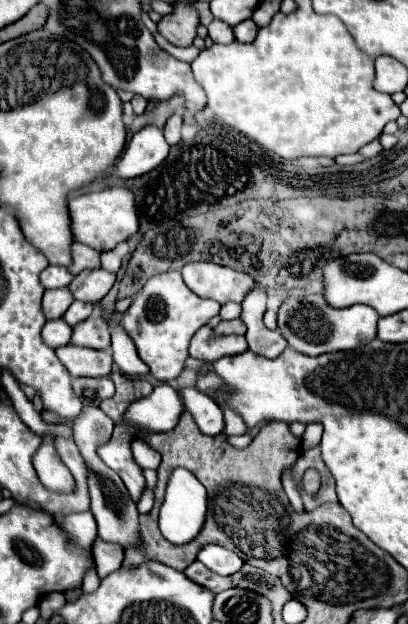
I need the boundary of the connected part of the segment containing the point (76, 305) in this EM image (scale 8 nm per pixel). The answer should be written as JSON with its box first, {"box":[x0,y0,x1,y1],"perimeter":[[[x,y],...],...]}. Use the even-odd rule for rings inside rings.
{"box":[61,302,93,324],"perimeter":[[[73,302],[71,306],[69,306],[69,310],[61,316],[63,320],[67,320],[67,324],[79,324],[81,320],[85,320],[85,318],[89,318],[91,316],[91,312],[93,312],[93,304],[85,304],[85,302]]]}

